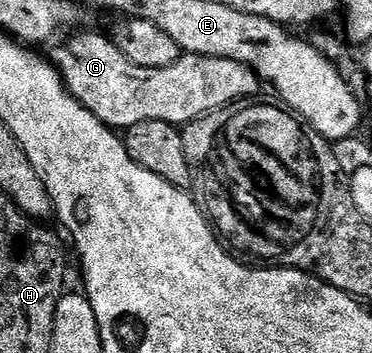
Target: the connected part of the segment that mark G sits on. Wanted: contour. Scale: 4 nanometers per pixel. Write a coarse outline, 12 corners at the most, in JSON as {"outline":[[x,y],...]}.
{"outline":[[66,40],[67,92],[112,129],[186,125],[258,96],[254,69],[183,53],[131,63]]}

